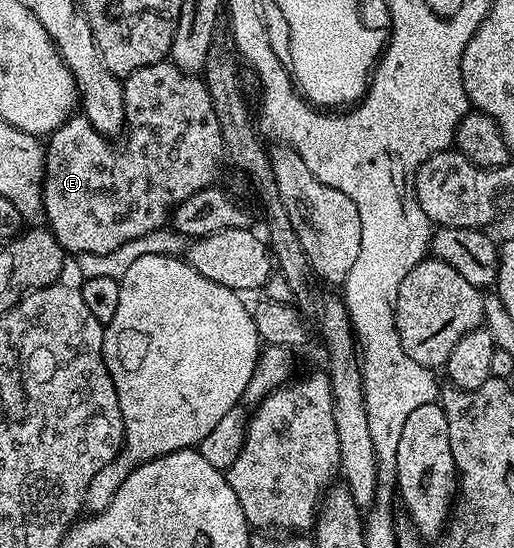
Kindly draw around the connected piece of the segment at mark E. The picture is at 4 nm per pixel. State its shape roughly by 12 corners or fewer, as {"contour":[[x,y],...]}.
{"contour":[[200,76],[124,78],[125,145],[84,115],[45,145],[66,254],[113,253],[216,186]]}

